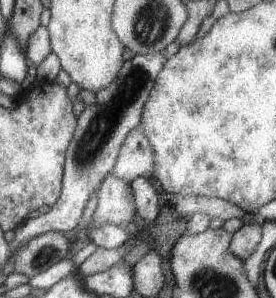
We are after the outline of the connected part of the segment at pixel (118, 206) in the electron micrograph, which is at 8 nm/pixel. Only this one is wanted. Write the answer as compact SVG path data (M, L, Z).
M109 172L97 190L98 204L91 226L99 224L127 225L136 214L132 182L116 178Z

